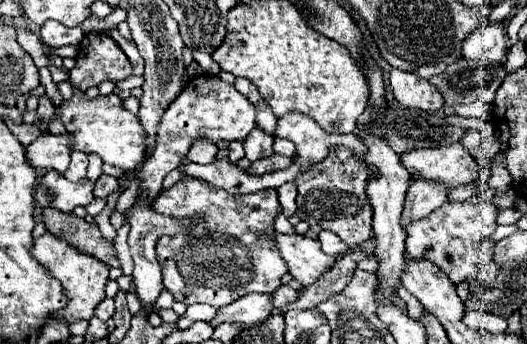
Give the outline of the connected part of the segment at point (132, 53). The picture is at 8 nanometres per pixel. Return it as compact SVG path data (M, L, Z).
M117 30L109 32L109 36L111 36L111 38L121 46L121 50L127 54L127 58L129 58L129 62L131 62L131 66L133 66L133 74L135 74L135 76L141 76L141 74L143 74L143 58L141 58L137 46L133 46L131 42L127 42Z

